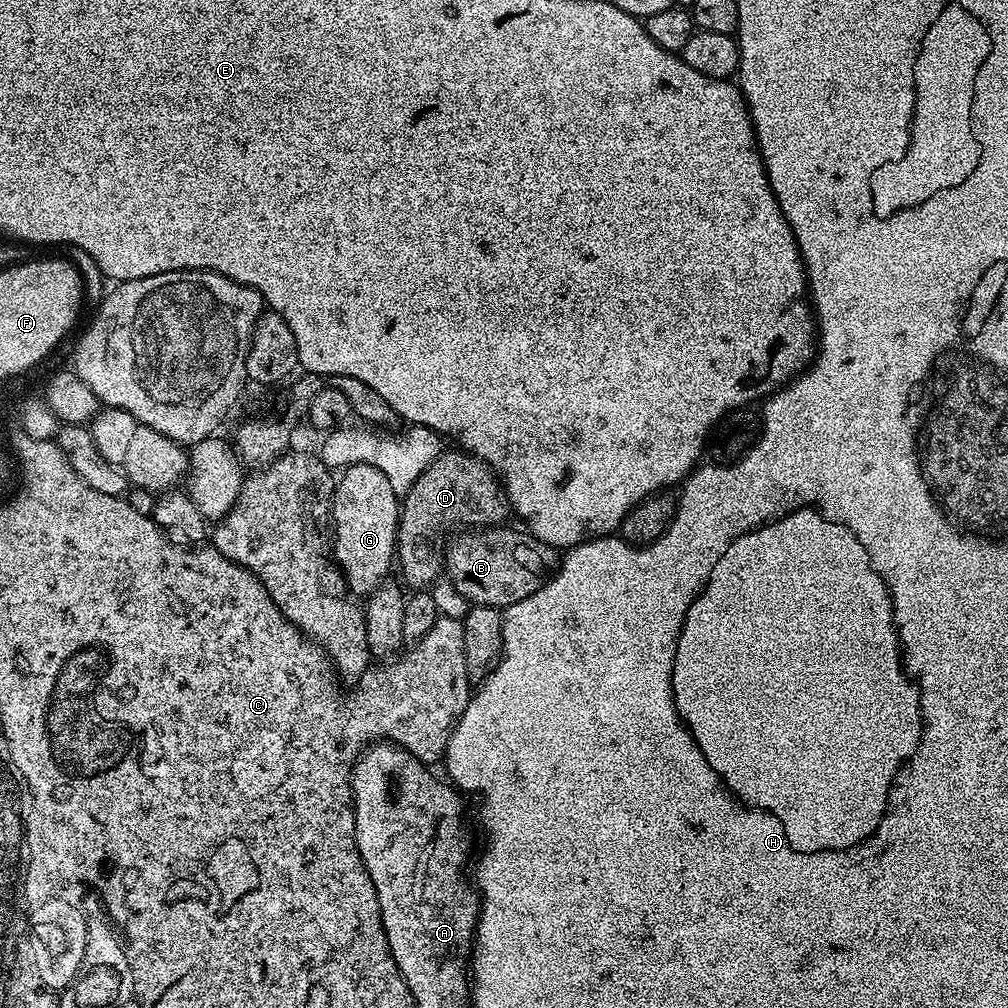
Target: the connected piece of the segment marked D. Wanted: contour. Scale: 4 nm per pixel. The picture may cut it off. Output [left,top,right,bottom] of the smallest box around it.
[398,450,510,590]

